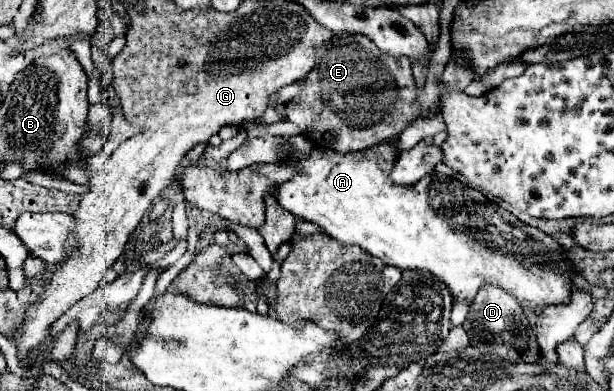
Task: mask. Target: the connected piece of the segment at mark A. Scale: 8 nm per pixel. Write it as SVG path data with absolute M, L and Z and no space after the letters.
M391 140L367 150L339 154L325 142L323 146L313 146L309 156L287 156L279 162L291 164L301 172L291 176L287 182L275 184L271 188L271 194L287 212L315 222L337 242L357 244L371 256L401 270L427 270L435 274L457 298L473 300L479 288L491 282L515 296L519 304L529 304L531 308L569 302L569 294L573 290L569 284L573 278L571 262L563 260L565 254L557 248L557 242L551 236L523 224L501 204L487 200L481 192L469 186L461 186L461 182L453 176L431 172L411 186L395 184L389 178L391 166L395 166L395 158L399 156L395 144L397 142Z

